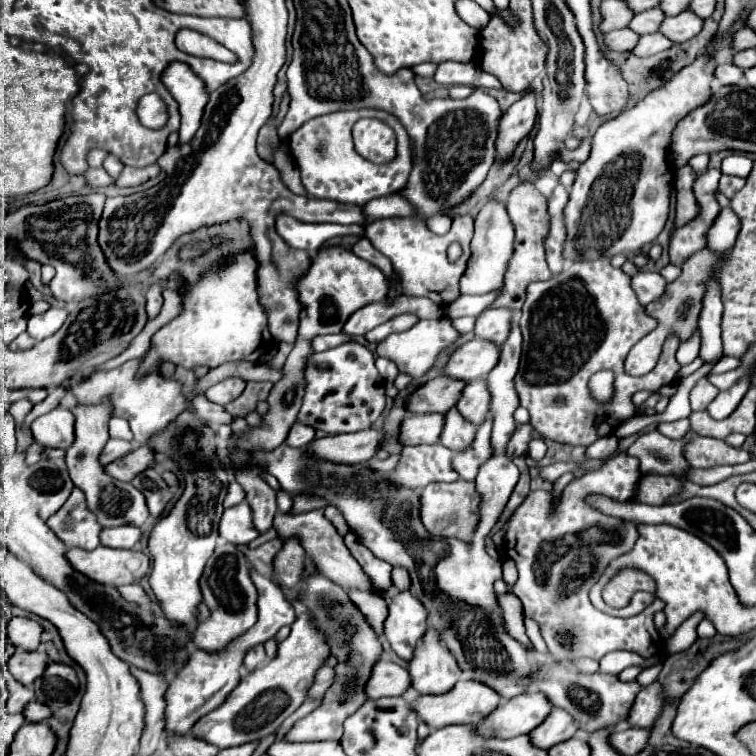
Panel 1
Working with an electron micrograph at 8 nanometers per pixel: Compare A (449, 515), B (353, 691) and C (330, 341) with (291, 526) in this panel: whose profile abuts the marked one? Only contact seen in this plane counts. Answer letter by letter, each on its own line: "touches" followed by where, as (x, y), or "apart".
A: apart
B: touches (323, 575)
C: apart

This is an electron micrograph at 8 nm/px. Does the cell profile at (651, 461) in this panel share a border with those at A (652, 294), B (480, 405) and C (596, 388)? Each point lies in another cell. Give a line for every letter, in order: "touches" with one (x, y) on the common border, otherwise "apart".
A: apart
B: apart
C: apart

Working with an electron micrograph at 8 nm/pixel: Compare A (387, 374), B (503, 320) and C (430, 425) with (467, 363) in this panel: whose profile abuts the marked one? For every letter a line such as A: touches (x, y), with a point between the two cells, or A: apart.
A: apart
B: touches (487, 340)
C: apart

